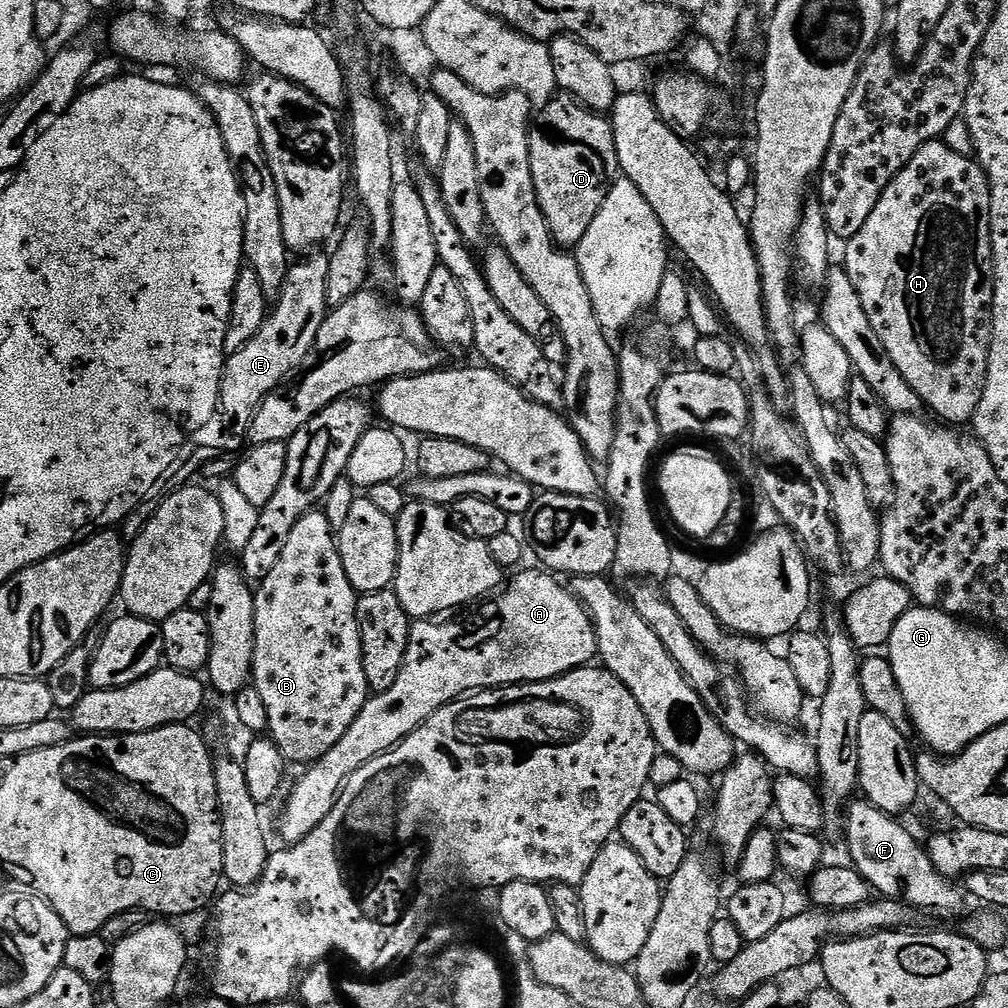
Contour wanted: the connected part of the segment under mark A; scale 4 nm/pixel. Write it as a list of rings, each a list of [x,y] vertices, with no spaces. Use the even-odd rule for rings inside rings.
[[[517,571],[513,580],[511,577],[502,590],[485,599],[475,609],[477,612],[465,620],[436,624],[440,622],[432,618],[420,618],[409,627],[404,665],[400,667],[398,678],[394,678],[394,686],[390,686],[390,690],[385,692],[369,695],[358,718],[350,722],[350,730],[346,730],[346,734],[342,734],[342,738],[338,738],[338,742],[334,742],[334,746],[330,746],[330,750],[322,754],[322,758],[307,765],[301,771],[304,773],[297,778],[296,785],[293,786],[292,793],[280,812],[280,836],[285,845],[297,844],[299,840],[310,835],[327,816],[337,811],[335,808],[338,808],[340,790],[348,776],[354,774],[354,770],[358,770],[376,756],[381,756],[383,752],[390,751],[398,741],[406,738],[418,726],[422,726],[422,722],[426,722],[426,718],[430,718],[430,714],[434,714],[442,706],[481,690],[506,688],[509,684],[533,684],[539,680],[553,680],[555,676],[565,676],[576,668],[591,665],[597,659],[596,631],[592,618],[588,609],[573,594],[571,587],[564,585],[563,588],[556,581],[559,579],[547,571],[524,571]]]

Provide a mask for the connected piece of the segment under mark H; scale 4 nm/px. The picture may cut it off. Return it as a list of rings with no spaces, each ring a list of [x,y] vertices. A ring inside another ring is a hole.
[[[937,138],[926,142],[910,158],[910,162],[898,175],[892,179],[890,186],[878,198],[878,206],[858,232],[845,245],[846,254],[842,266],[858,290],[859,298],[862,300],[863,310],[870,320],[870,326],[877,331],[878,338],[886,347],[886,352],[894,361],[894,366],[902,374],[921,401],[928,405],[942,418],[945,423],[960,426],[960,423],[975,417],[978,410],[978,402],[982,402],[982,394],[986,386],[986,374],[990,362],[990,342],[992,341],[992,303],[994,302],[994,290],[996,289],[996,273],[992,270],[992,235],[990,234],[990,186],[988,175],[973,158],[962,158],[962,154],[954,154],[950,146],[944,144],[943,139]]]

